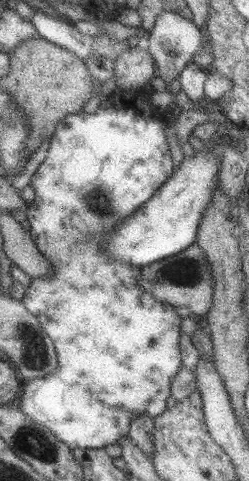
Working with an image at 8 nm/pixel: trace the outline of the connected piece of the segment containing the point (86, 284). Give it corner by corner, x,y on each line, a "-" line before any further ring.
121,89
119,96
123,100
123,106
131,104
131,110
135,114
113,114
113,100
111,108
107,106
105,110
96,110
92,114
79,112
65,116
54,128
54,132
48,142
48,149
44,160
39,164
30,177
29,186
35,191
33,202
26,208
26,217
29,222
28,233
39,251
50,264
52,273
50,277
29,279
29,285
24,287
24,293
20,301
24,307
32,314
45,332
45,335
53,341
56,351
57,366
53,373
42,376
41,378
28,379
21,390
18,407
35,424
43,426
55,435
57,440
64,442
69,448
103,448
110,444
118,444
121,437
127,437
128,424
137,415
147,415
151,418
161,414
165,408
165,402
170,396
170,384
172,378
182,366
178,340
180,336
181,319
173,307
167,303
156,301
146,290
140,289
138,278
140,277
140,267
133,266
125,261
112,261
100,253
100,244
104,236
108,236
114,226
123,222
131,216
141,205
143,205
159,189
159,186
166,182
174,171
173,162
169,155
169,148
163,132
163,120
166,118
164,112
157,112
157,107
151,108
145,102
145,96
139,94
137,89

